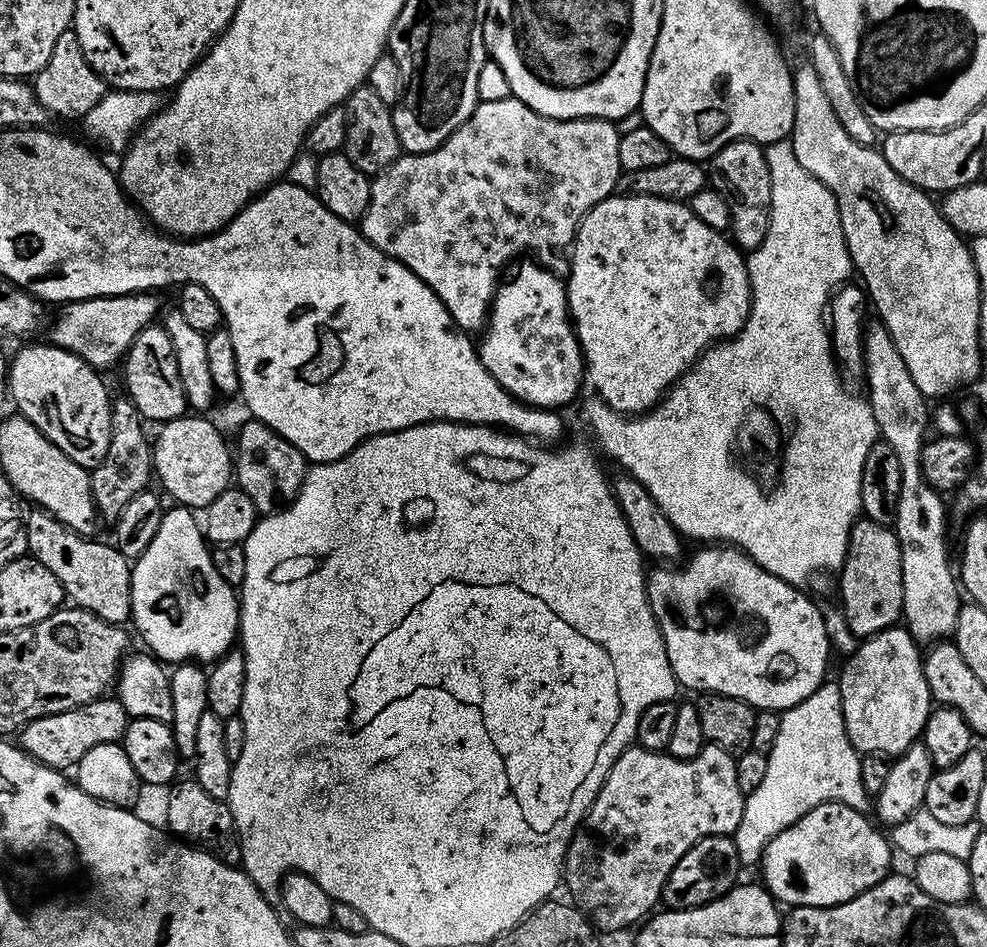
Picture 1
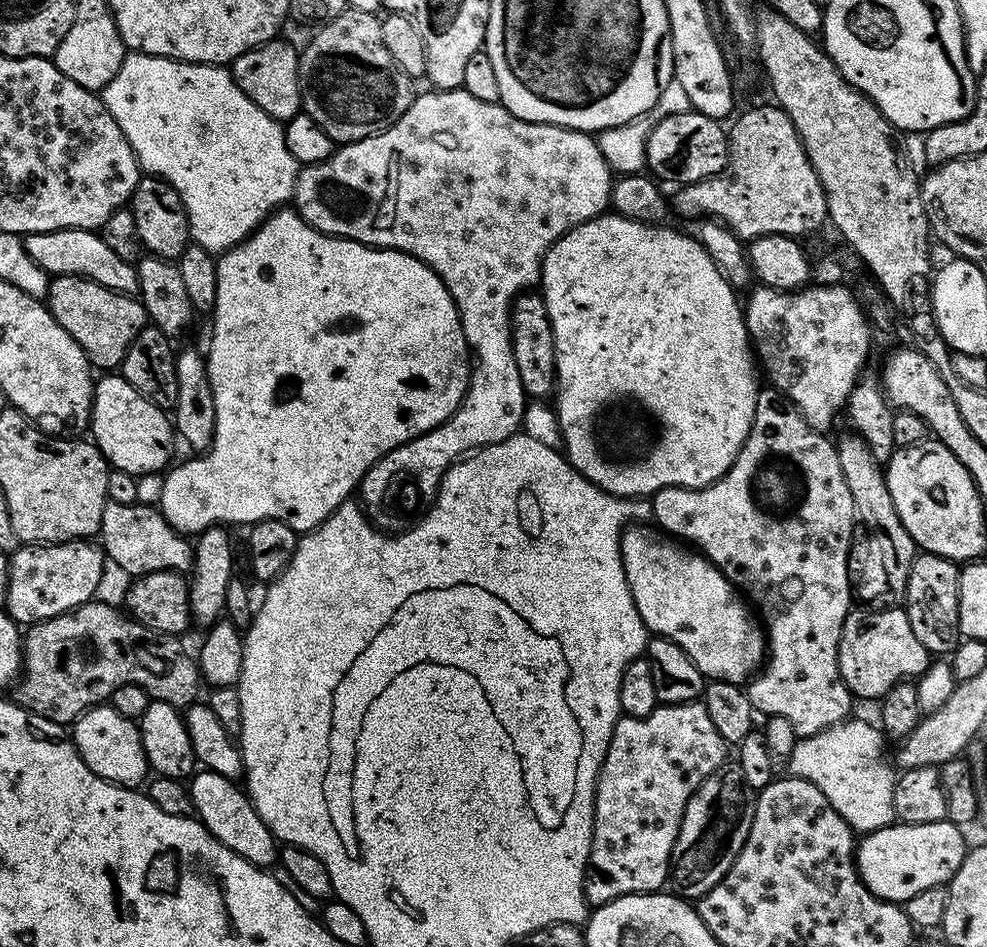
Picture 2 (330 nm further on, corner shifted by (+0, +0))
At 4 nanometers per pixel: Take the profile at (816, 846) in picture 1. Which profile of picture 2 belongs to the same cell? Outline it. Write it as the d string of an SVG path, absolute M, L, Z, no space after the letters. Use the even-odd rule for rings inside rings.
M947 819L925 824L893 822L861 835L855 855L860 881L878 898L898 905L922 890L930 890L930 886L947 885L964 861L966 843L960 832L961 825Z

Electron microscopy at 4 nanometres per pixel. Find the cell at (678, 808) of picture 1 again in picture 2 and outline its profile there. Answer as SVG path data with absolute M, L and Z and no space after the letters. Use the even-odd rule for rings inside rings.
M703 702L660 704L649 716L621 715L596 780L592 845L588 874L584 877L584 899L589 905L599 906L642 892L658 892L665 887L664 883L669 883L672 851L682 826L682 814L698 786L725 763L724 748L726 742L714 730L714 722L710 722Z

